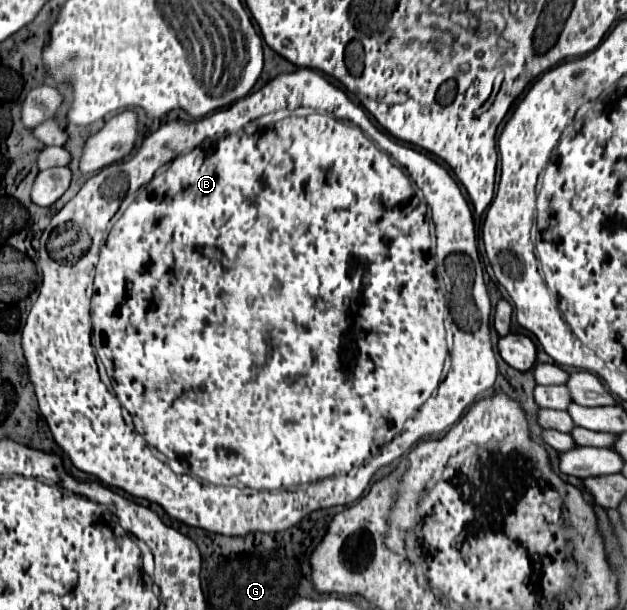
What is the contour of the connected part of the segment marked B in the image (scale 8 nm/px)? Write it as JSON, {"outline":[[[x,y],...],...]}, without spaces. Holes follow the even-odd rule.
{"outline":[[[298,69],[294,73],[282,73],[278,77],[274,77],[272,81],[268,81],[260,91],[256,93],[250,93],[233,103],[232,107],[228,109],[222,109],[210,117],[204,117],[200,121],[192,121],[192,123],[166,123],[162,125],[156,133],[152,133],[150,137],[144,139],[142,147],[136,151],[136,155],[132,155],[130,159],[126,161],[120,161],[120,163],[114,163],[110,167],[104,167],[98,175],[94,175],[92,179],[88,179],[84,183],[84,187],[78,191],[78,197],[74,197],[72,201],[68,201],[64,205],[64,211],[70,211],[70,209],[82,209],[86,211],[86,215],[78,213],[72,221],[76,223],[76,227],[84,227],[84,231],[88,231],[88,247],[40,247],[40,259],[38,259],[38,267],[40,267],[40,273],[42,273],[42,285],[40,285],[40,295],[36,299],[36,303],[32,305],[30,313],[28,313],[28,319],[26,319],[26,325],[24,325],[24,333],[22,333],[22,347],[24,347],[24,355],[26,355],[26,361],[28,361],[28,371],[30,371],[30,381],[34,383],[34,389],[36,389],[36,397],[38,397],[38,403],[40,403],[40,411],[42,415],[46,417],[48,421],[48,427],[56,439],[56,443],[64,449],[64,453],[72,459],[72,463],[80,469],[80,471],[86,471],[90,475],[96,475],[104,485],[108,487],[118,487],[118,489],[124,489],[126,493],[134,495],[134,497],[142,497],[142,499],[148,499],[152,503],[158,503],[172,519],[180,521],[180,523],[186,523],[190,527],[200,527],[200,529],[206,529],[210,533],[218,533],[218,535],[230,535],[230,537],[246,537],[248,533],[276,533],[276,531],[284,531],[284,529],[290,529],[294,527],[300,519],[304,519],[308,513],[312,511],[318,511],[318,509],[328,509],[328,507],[336,507],[336,505],[350,505],[354,503],[356,499],[362,497],[364,489],[368,487],[372,475],[384,467],[384,465],[390,465],[394,459],[402,457],[406,451],[410,451],[420,439],[428,437],[428,435],[438,435],[446,429],[450,429],[464,413],[466,407],[470,407],[476,397],[482,393],[482,391],[488,391],[494,381],[496,381],[496,375],[498,375],[498,363],[496,363],[496,357],[494,357],[494,351],[492,351],[492,339],[490,339],[490,311],[492,311],[492,303],[490,303],[490,297],[488,297],[488,289],[486,289],[486,283],[484,283],[484,277],[482,277],[482,263],[480,263],[480,257],[478,257],[478,247],[476,247],[476,231],[474,231],[474,219],[472,219],[472,211],[468,207],[468,203],[464,201],[464,195],[460,191],[460,187],[456,185],[456,181],[448,175],[448,171],[444,167],[440,167],[434,159],[430,159],[428,155],[408,147],[408,145],[402,145],[400,141],[388,137],[386,133],[382,133],[380,129],[376,129],[370,119],[366,117],[366,113],[362,111],[362,107],[354,105],[344,91],[340,91],[338,87],[330,85],[326,81],[324,74],[313,69]],[[170,163],[168,171],[162,173],[162,175],[154,175],[162,165]],[[412,181],[420,187],[420,193],[422,197],[418,197],[418,193],[414,191],[412,187]],[[130,193],[138,193],[136,201],[128,207],[128,211],[124,211],[124,215],[116,221],[116,223],[110,223],[112,217],[118,213],[120,205],[122,205],[122,199]],[[426,207],[432,211],[432,221],[436,225],[436,237],[438,237],[438,245],[436,245],[436,255],[430,253],[430,229],[428,229],[428,223],[426,223]],[[98,259],[98,265],[96,265],[96,277],[94,277],[94,295],[92,295],[92,325],[90,325],[90,299],[86,295],[86,289],[92,281],[92,275],[94,275],[94,263]],[[438,263],[444,263],[444,271],[448,275],[448,281],[450,281],[450,289],[448,289],[448,295],[452,295],[452,291],[464,291],[464,295],[456,295],[456,299],[450,299],[448,297],[448,303],[444,299],[444,291],[440,287],[440,281],[438,281],[438,275],[436,275],[436,269],[432,269],[432,265],[438,265]],[[96,357],[102,361],[102,365],[106,367],[106,373],[110,377],[110,383],[112,383],[112,389],[116,393],[116,399],[108,389],[106,385],[100,381],[100,375],[98,375],[98,367],[96,367]],[[446,357],[451,359],[450,371],[448,375],[443,377],[443,367]],[[436,390],[434,395],[434,401],[426,401],[428,395],[432,395],[432,391]],[[124,409],[128,409],[128,413],[132,415],[132,421],[134,423],[128,423],[124,419]],[[398,425],[402,429],[400,435],[396,435],[392,439],[392,427],[398,429]]]}

